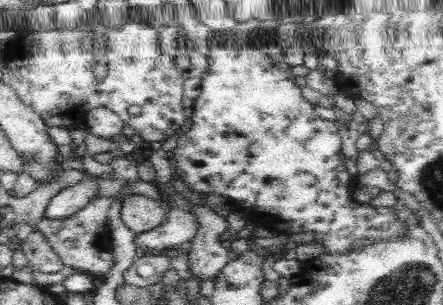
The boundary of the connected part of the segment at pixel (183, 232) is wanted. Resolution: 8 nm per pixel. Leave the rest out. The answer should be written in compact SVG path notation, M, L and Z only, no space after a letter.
M169 206L165 220L153 230L137 234L135 243L149 253L160 254L162 250L178 248L189 242L199 230L197 215L184 207Z

